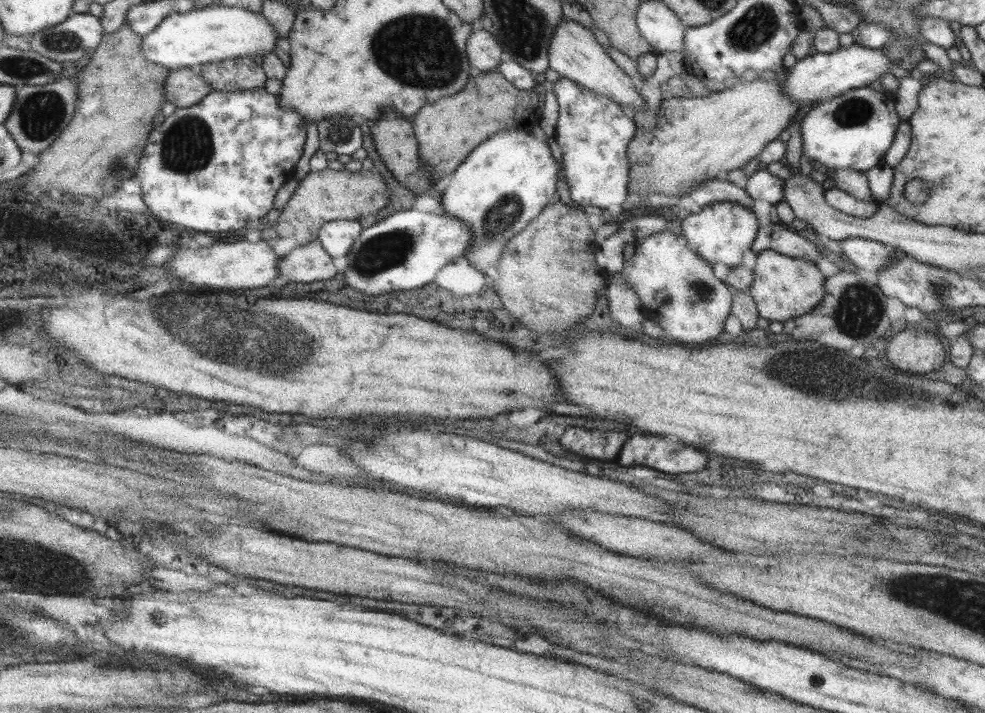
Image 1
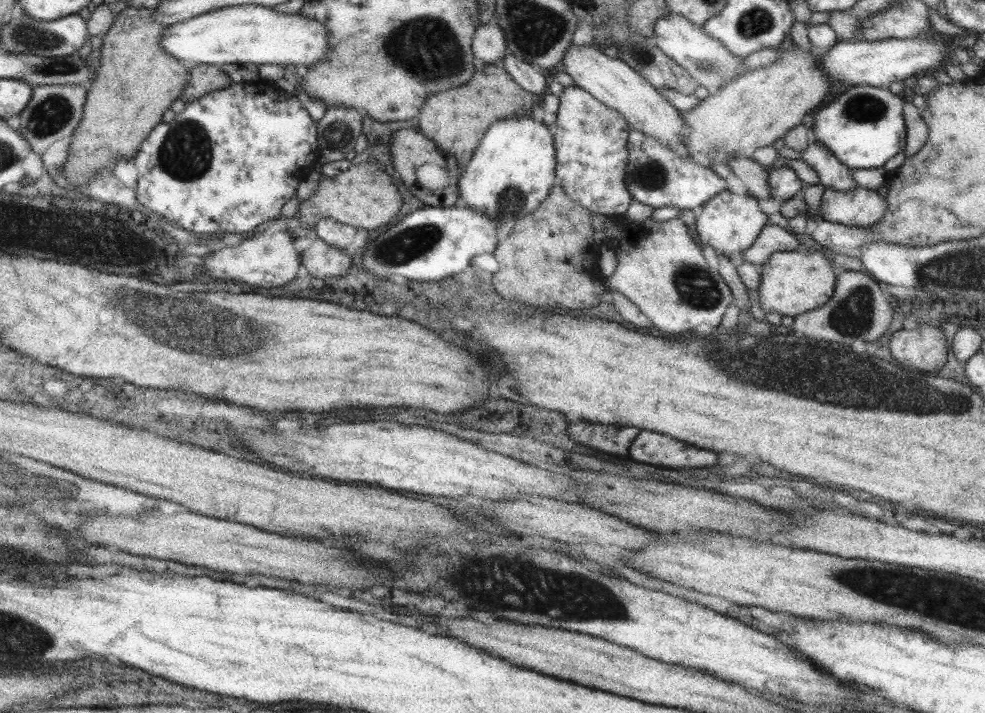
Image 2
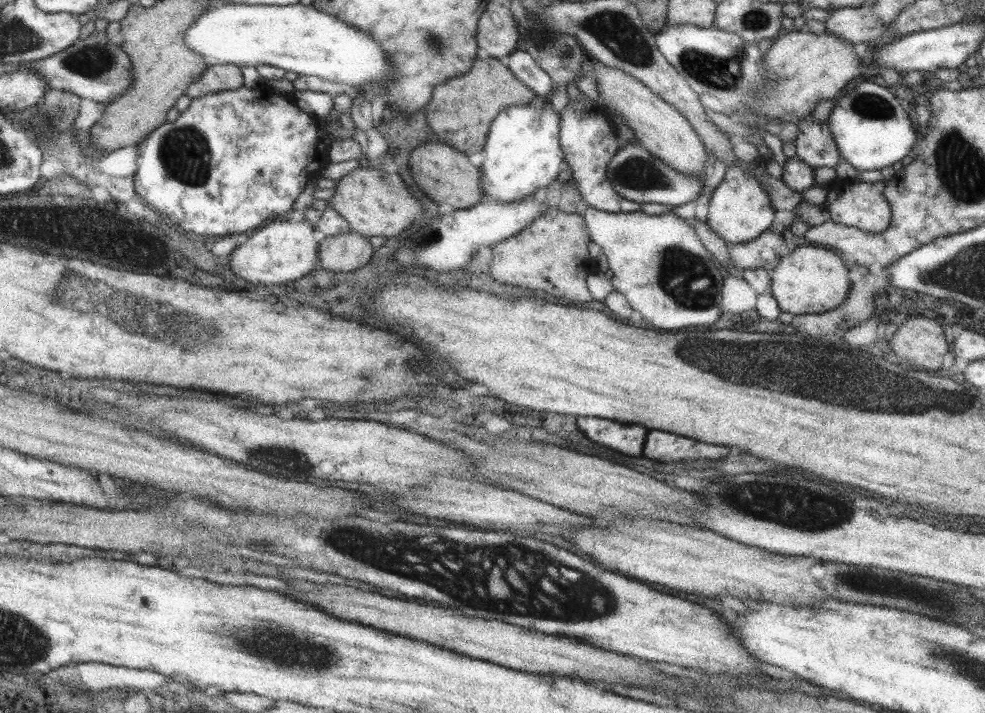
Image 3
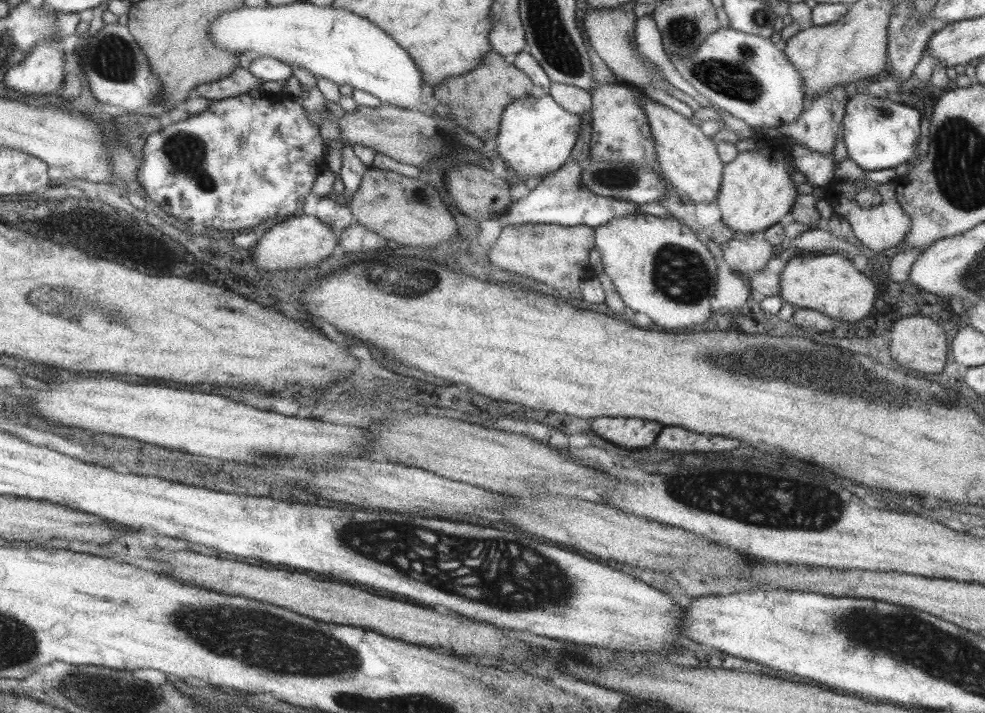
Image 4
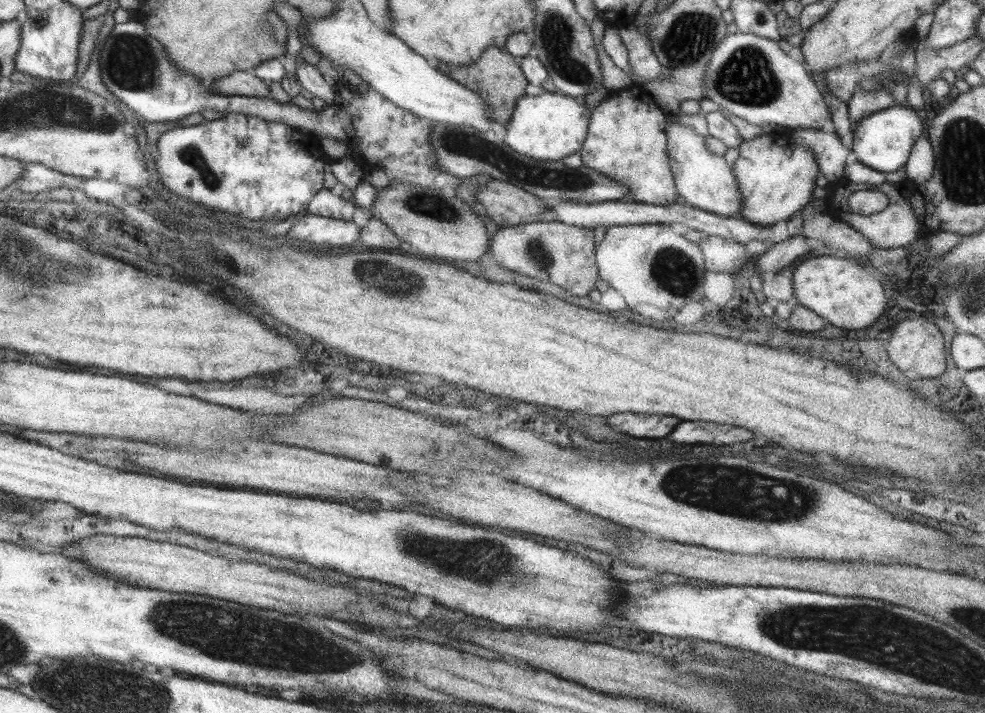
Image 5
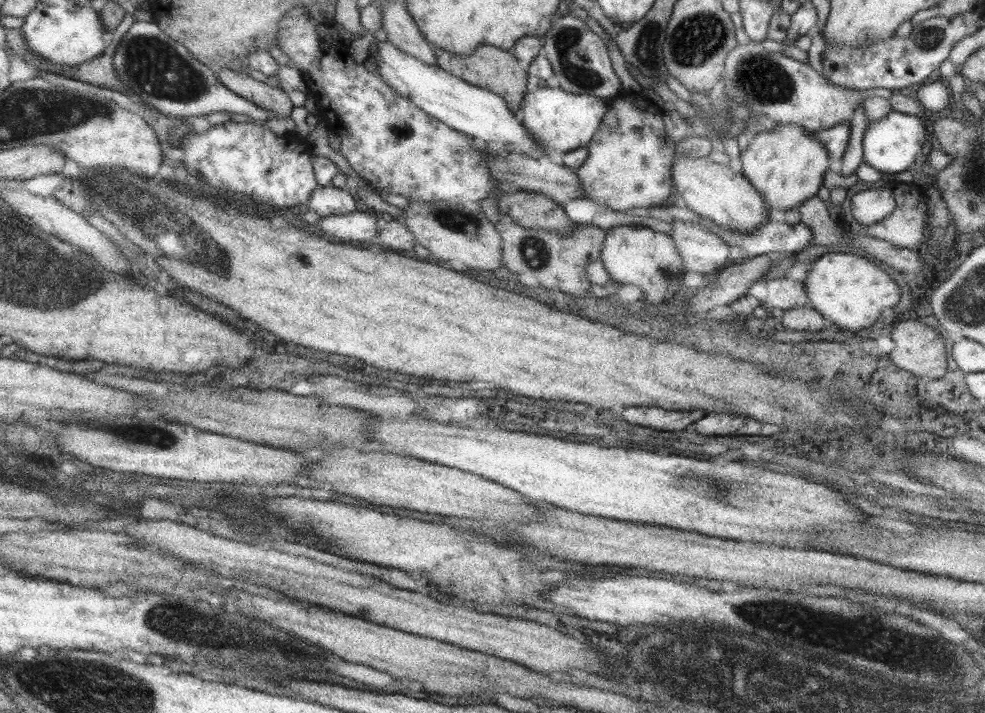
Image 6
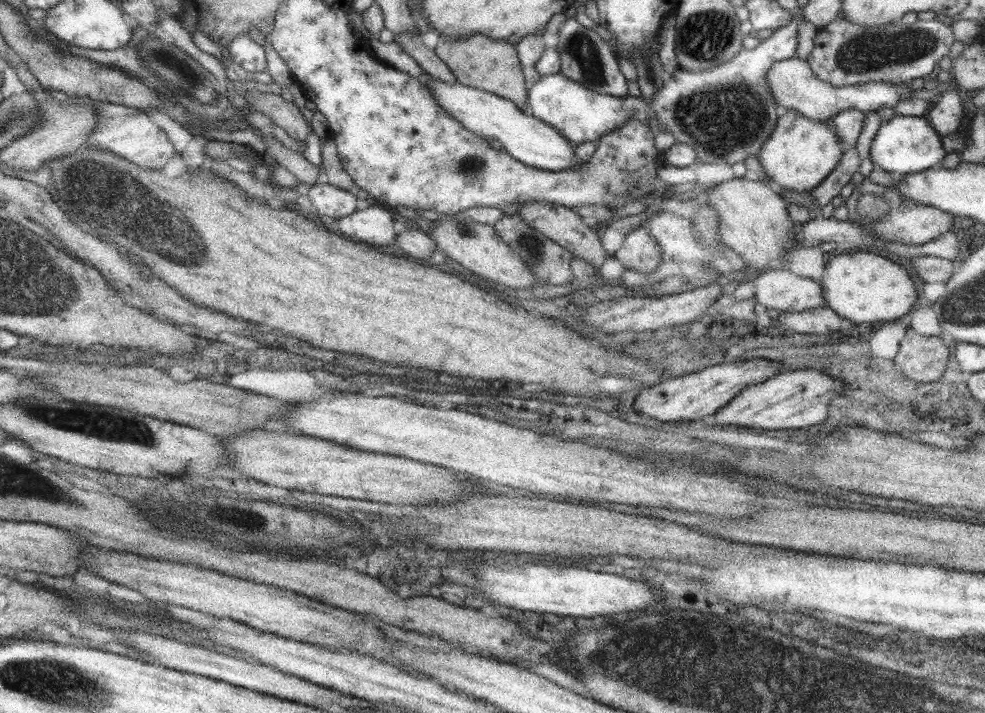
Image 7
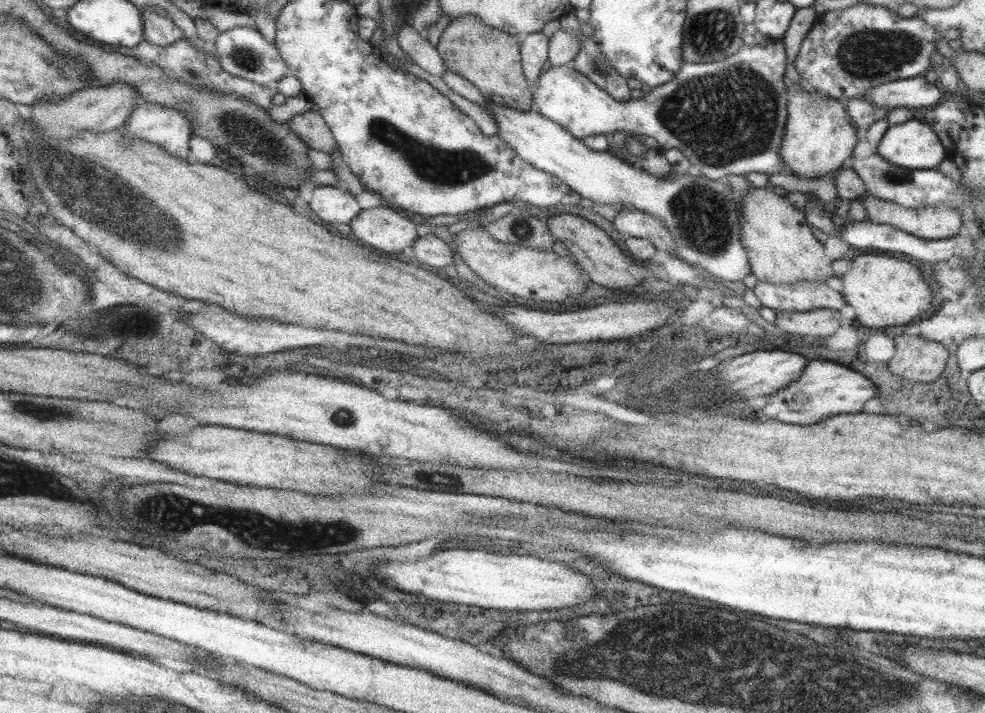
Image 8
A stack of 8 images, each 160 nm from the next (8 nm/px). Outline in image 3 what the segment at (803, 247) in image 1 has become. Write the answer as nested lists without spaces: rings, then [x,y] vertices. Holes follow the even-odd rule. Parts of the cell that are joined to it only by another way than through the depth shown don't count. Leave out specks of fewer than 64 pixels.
[[[771,228],[763,232],[760,236],[753,240],[739,244],[729,244],[729,256],[730,262],[735,268],[739,269],[753,269],[753,268],[763,268],[764,270],[772,270],[779,264],[779,252],[783,250],[785,246],[785,240],[782,234],[777,234],[777,232],[772,232]]]

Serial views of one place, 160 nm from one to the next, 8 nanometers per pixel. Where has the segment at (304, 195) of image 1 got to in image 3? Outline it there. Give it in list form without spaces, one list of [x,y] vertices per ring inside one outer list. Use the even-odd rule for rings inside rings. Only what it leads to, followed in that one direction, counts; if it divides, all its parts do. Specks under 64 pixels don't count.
[[[362,164],[361,167],[351,170],[349,173],[341,176],[335,181],[334,192],[327,201],[327,207],[335,210],[337,215],[341,216],[349,224],[350,231],[362,235],[363,237],[384,237],[390,238],[399,235],[407,226],[410,229],[414,226],[413,220],[423,212],[419,201],[411,196],[411,193],[407,190],[405,184],[401,180],[401,177],[389,168],[388,171],[378,169],[372,169],[366,164]]]

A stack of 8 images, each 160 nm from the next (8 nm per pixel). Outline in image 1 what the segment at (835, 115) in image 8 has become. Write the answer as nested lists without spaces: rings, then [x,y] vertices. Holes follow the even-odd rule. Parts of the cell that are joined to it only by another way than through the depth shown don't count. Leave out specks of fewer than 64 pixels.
[[[715,202],[699,214],[689,214],[681,222],[681,240],[709,265],[721,263],[729,269],[740,266],[745,250],[752,250],[757,234],[757,220],[745,206],[731,202]]]

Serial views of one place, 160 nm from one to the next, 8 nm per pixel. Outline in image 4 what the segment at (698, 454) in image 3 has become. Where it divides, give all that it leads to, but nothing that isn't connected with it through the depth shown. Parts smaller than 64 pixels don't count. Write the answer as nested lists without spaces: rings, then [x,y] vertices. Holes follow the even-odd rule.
[[[665,426],[655,437],[653,442],[659,450],[671,450],[671,452],[723,452],[733,450],[739,446],[735,438],[721,438],[711,434],[699,434],[677,428],[677,426]]]

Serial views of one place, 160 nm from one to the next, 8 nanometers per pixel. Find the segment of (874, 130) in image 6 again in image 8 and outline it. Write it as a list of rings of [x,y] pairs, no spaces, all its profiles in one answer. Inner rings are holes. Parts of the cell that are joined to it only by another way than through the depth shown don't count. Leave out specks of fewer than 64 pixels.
[[[914,118],[888,125],[877,143],[876,153],[889,164],[911,170],[935,169],[946,158],[946,148],[935,131]]]

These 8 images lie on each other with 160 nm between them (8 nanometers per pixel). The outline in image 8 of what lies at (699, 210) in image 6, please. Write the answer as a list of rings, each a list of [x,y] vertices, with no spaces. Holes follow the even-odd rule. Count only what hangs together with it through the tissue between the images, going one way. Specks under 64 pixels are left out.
[[[770,186],[749,187],[746,192],[741,192],[741,208],[739,208],[739,242],[745,249],[747,260],[752,276],[757,281],[768,282],[769,284],[791,284],[795,281],[811,281],[812,283],[824,283],[829,276],[833,275],[831,269],[832,260],[823,252],[823,245],[813,236],[811,228],[805,221],[804,213],[796,210],[786,197],[773,193]]]

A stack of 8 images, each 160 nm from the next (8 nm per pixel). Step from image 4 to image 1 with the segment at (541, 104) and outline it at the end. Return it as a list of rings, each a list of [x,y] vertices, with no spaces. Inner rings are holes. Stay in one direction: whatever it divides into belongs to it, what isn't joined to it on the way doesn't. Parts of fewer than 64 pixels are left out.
[[[512,128],[487,137],[447,176],[440,185],[441,206],[445,215],[468,224],[473,233],[463,256],[475,270],[485,273],[488,267],[495,266],[502,255],[501,250],[511,240],[511,236],[521,232],[527,223],[543,211],[545,205],[552,202],[560,171],[561,164],[553,159],[546,142],[535,139],[528,129]]]

